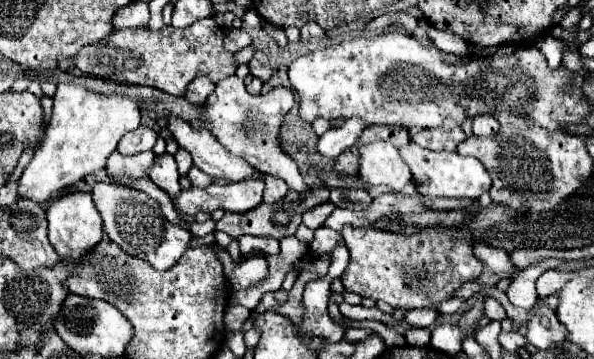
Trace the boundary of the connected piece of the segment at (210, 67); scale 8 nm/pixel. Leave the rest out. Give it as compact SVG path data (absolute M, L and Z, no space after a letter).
M212 17L200 19L186 29L120 29L98 43L82 47L76 55L76 67L84 73L124 81L130 85L148 85L170 95L184 97L188 83L198 75L218 83L220 79L236 73L236 59L230 51L224 49L224 35L224 29Z

